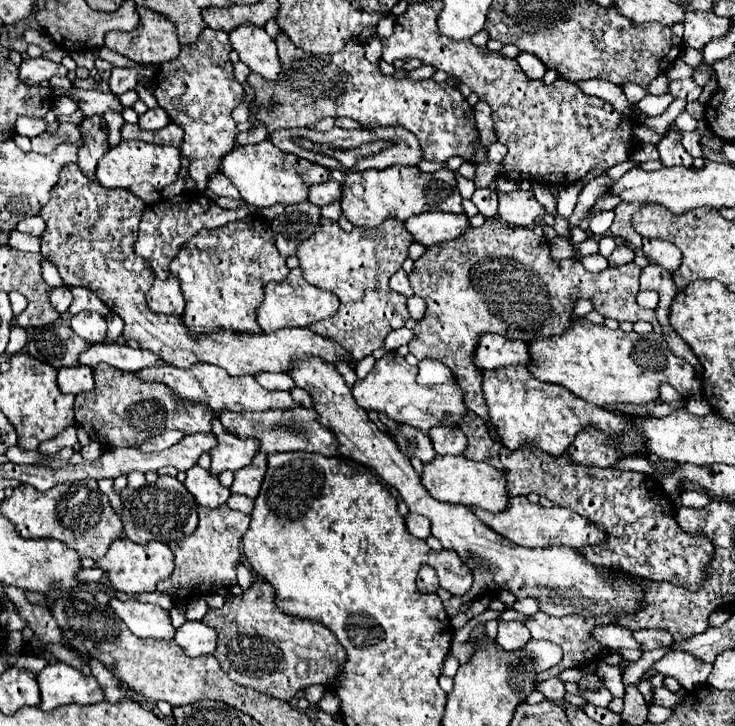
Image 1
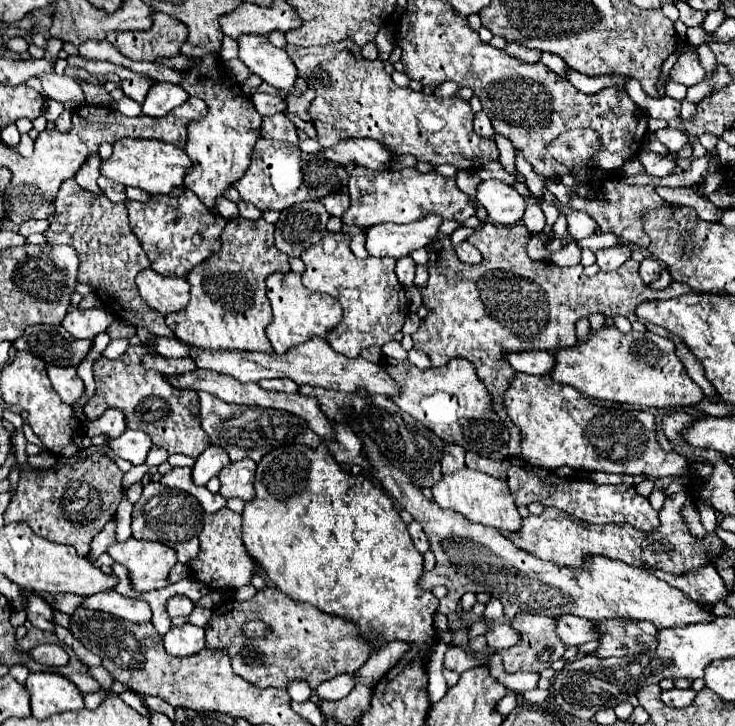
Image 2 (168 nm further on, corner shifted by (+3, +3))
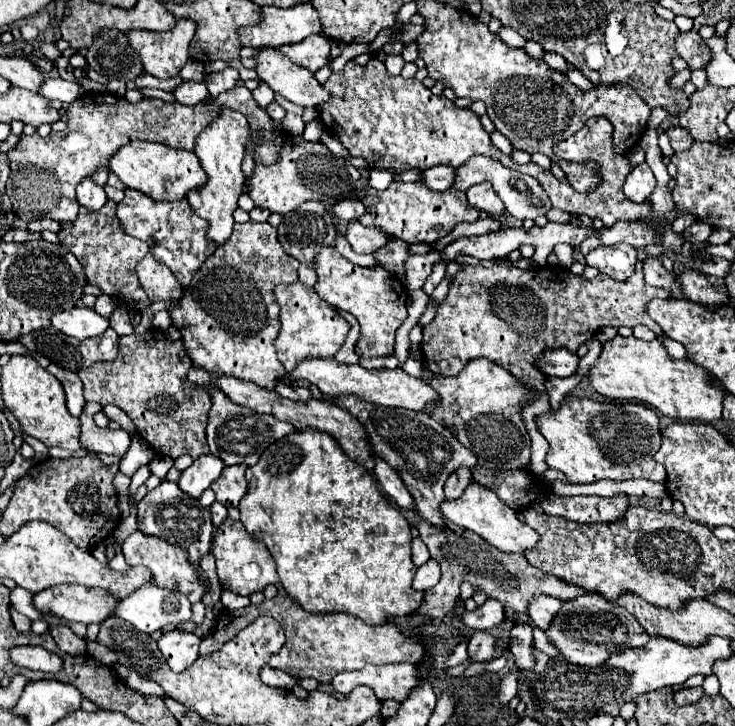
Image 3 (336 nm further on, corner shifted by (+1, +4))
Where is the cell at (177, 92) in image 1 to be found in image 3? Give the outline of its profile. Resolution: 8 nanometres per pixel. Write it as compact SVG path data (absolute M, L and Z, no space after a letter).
M222 112L222 116L218 116L218 120L214 120L214 124L210 124L210 128L206 128L202 132L202 136L198 138L196 144L196 156L202 162L202 168L208 174L208 184L198 190L198 192L190 192L190 196L186 198L194 210L194 214L198 214L200 218L208 220L208 240L216 242L218 246L222 246L230 234L232 234L232 212L238 208L238 196L242 194L242 186L244 186L244 174L242 174L242 158L244 158L244 144L246 144L246 136L248 136L248 124L246 124L246 116L242 116L240 112Z

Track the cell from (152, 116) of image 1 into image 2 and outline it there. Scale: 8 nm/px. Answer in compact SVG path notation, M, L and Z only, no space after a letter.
M156 83L150 87L150 91L146 95L146 101L142 105L142 113L148 117L154 117L154 119L160 119L166 113L170 113L174 107L182 105L186 99L188 99L188 95L178 85Z

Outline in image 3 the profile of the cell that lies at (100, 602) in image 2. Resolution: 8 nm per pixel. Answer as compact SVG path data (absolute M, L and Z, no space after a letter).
M66 584L38 592L32 600L38 612L82 624L106 620L106 616L110 616L110 608L118 604L118 600L114 600L112 596L102 596L102 592Z

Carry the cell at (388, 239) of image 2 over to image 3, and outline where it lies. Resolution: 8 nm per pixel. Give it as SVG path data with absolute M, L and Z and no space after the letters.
M358 220L348 222L344 236L358 254L372 254L374 250L382 248L382 244L386 244L388 240L384 232L378 232L378 228L366 228Z

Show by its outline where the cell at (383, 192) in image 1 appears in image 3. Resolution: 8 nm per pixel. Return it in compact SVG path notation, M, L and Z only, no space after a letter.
M392 182L386 190L372 190L370 186L364 188L366 196L362 198L362 204L366 206L366 214L360 218L362 226L376 226L384 230L392 238L402 238L408 244L424 242L434 244L436 240L444 238L452 228L460 222L476 222L480 216L480 210L470 208L466 204L464 192L434 192L428 190L422 182Z

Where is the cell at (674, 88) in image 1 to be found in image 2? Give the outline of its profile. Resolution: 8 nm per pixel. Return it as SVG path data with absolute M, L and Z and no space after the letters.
M682 53L670 71L670 79L676 83L682 83L686 87L698 85L704 79L704 69L698 61L698 55L696 53Z

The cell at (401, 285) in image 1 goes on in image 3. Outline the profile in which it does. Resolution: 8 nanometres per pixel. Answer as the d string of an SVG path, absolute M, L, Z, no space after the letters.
M398 238L388 240L386 246L382 246L382 248L378 248L378 250L374 252L374 258L376 258L386 270L390 270L390 272L394 272L394 274L404 274L404 272L402 272L402 264L406 262L408 256L410 256L410 254L408 254L408 244L406 244L404 240L398 240Z

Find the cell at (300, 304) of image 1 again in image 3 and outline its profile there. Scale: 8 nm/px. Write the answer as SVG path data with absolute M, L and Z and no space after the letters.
M302 282L290 284L290 286L280 286L274 290L278 304L280 304L280 334L276 338L276 350L278 350L278 360L286 368L286 372L294 372L294 368L306 360L306 358L330 358L334 356L340 346L344 344L350 324L338 314L336 308L326 304L312 288L304 286Z

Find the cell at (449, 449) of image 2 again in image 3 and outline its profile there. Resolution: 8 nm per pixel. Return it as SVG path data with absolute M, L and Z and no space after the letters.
M460 468L460 472L454 472L454 476L450 476L446 480L446 486L444 486L444 494L448 500L456 500L464 494L464 490L468 488L468 484L472 482L472 474L466 472L464 468Z

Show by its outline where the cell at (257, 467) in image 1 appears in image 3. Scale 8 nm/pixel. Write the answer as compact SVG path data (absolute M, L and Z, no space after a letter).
M226 466L222 470L222 476L212 482L212 490L216 494L216 500L226 508L236 508L242 496L246 494L246 478L244 478L246 466Z

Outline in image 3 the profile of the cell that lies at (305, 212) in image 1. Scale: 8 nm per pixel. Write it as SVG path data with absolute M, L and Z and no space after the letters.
M306 202L300 204L294 212L284 214L282 224L278 226L278 240L306 266L316 264L316 254L324 246L332 246L336 238L336 226L332 214L324 204Z

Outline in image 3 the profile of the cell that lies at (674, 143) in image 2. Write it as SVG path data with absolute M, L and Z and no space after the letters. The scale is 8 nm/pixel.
M672 126L666 130L666 134L670 136L670 146L674 148L674 152L678 150L688 150L694 144L694 138L690 136L690 132L686 132L680 126Z

